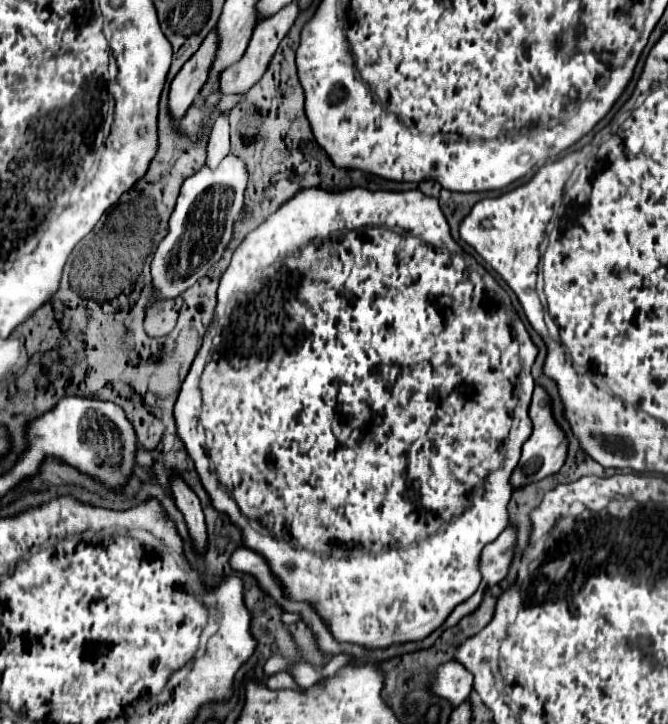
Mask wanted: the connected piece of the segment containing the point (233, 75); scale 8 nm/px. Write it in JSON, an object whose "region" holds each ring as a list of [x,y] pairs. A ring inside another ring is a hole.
{"region":[[[292,1],[292,3],[288,3],[284,9],[280,9],[278,13],[274,13],[272,17],[262,19],[262,21],[254,27],[252,39],[250,39],[250,43],[248,43],[248,47],[246,47],[246,51],[244,51],[244,57],[242,57],[238,63],[226,67],[226,69],[220,73],[220,93],[222,93],[222,95],[240,95],[240,93],[246,93],[252,85],[256,85],[256,83],[260,81],[260,77],[266,73],[268,63],[272,61],[272,57],[274,57],[274,53],[276,53],[280,41],[286,37],[288,29],[292,27],[296,15],[298,15],[298,3]]]}

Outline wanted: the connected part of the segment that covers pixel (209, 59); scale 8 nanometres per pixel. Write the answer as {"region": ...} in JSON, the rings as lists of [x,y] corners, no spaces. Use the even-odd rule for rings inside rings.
{"region":[[[216,29],[208,33],[200,49],[186,61],[186,65],[180,69],[180,73],[174,77],[170,85],[170,113],[172,117],[180,119],[186,115],[188,107],[194,103],[198,97],[200,89],[204,87],[204,81],[208,81],[210,67],[214,63],[214,55],[218,49],[220,37]]]}

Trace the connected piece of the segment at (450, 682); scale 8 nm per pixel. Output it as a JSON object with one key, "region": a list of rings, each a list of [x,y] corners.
{"region":[[[450,661],[438,667],[434,683],[432,683],[432,691],[438,697],[448,699],[456,707],[470,697],[472,679],[474,679],[472,673],[468,673],[464,665],[460,665],[458,661]]]}

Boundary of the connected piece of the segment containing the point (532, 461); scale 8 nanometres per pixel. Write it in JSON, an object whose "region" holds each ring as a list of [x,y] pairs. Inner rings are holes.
{"region":[[[536,387],[534,389],[534,397],[532,397],[532,405],[530,405],[530,419],[534,423],[534,431],[532,431],[530,439],[524,443],[524,447],[522,447],[522,459],[520,459],[518,467],[514,469],[514,473],[510,477],[510,483],[514,487],[520,487],[520,485],[524,487],[524,485],[530,485],[534,481],[540,481],[540,479],[544,479],[548,475],[558,473],[560,467],[566,461],[566,455],[568,455],[566,433],[556,423],[556,419],[552,415],[550,397],[548,397],[548,393],[542,387]]]}

